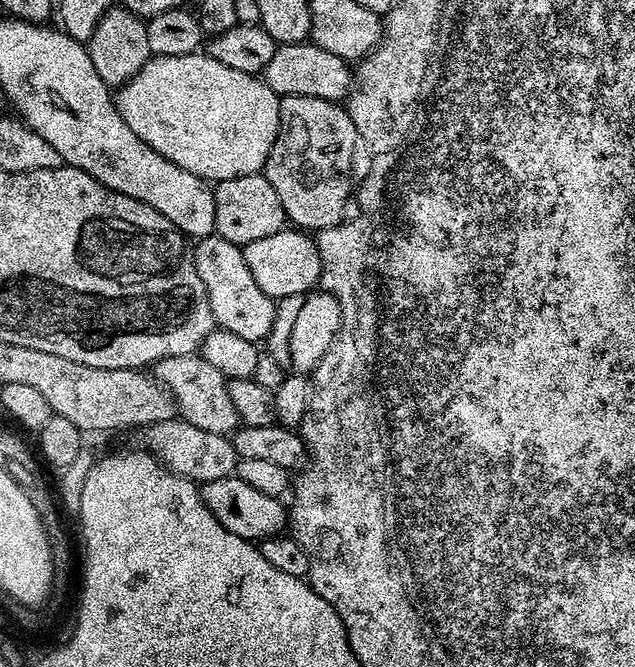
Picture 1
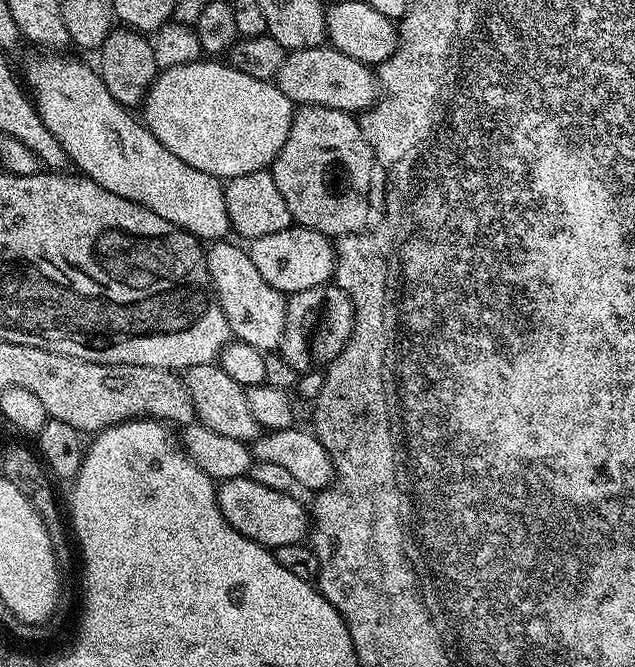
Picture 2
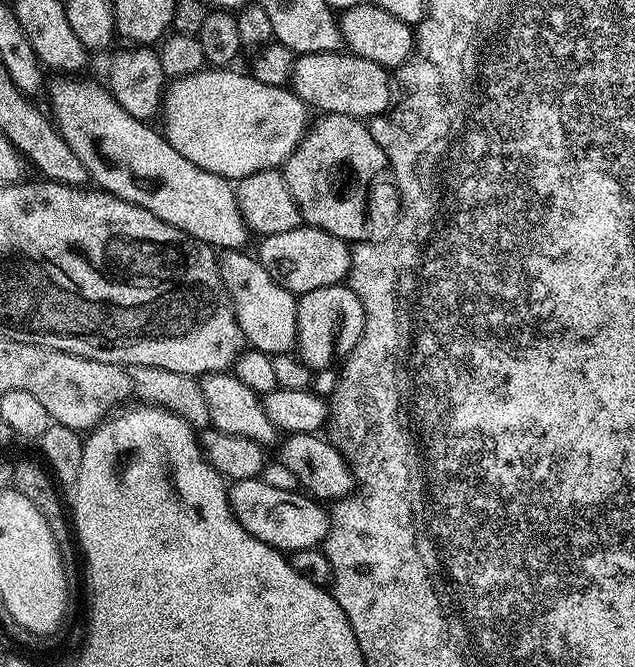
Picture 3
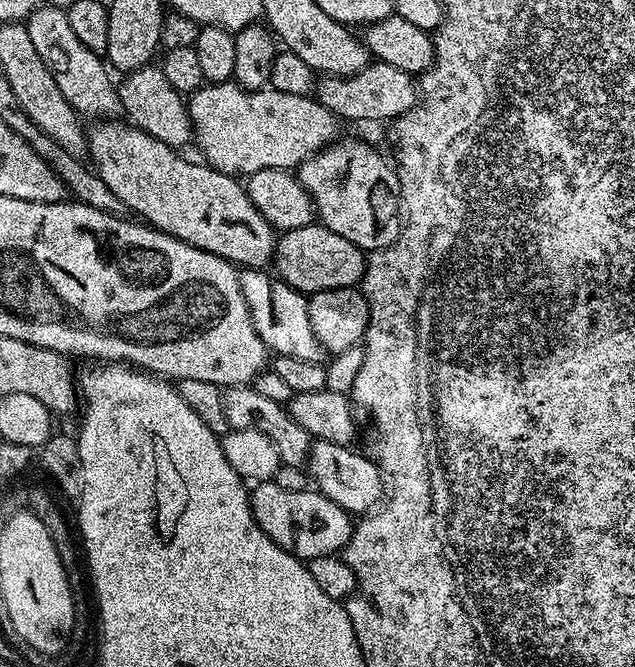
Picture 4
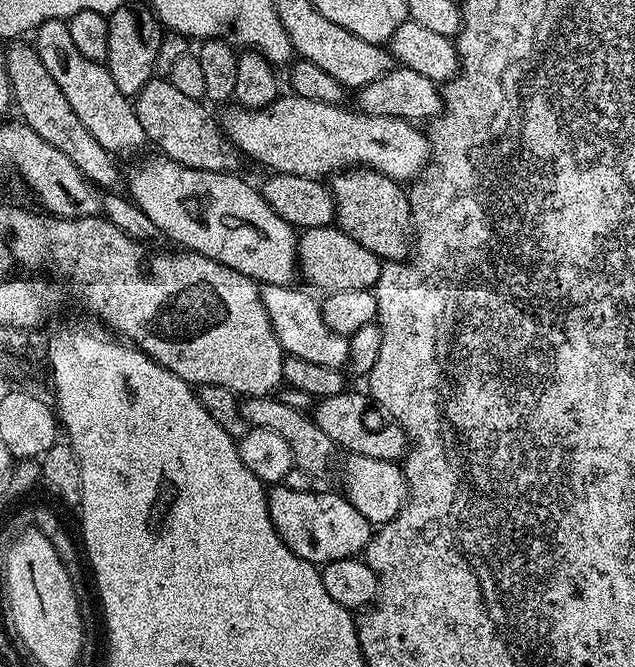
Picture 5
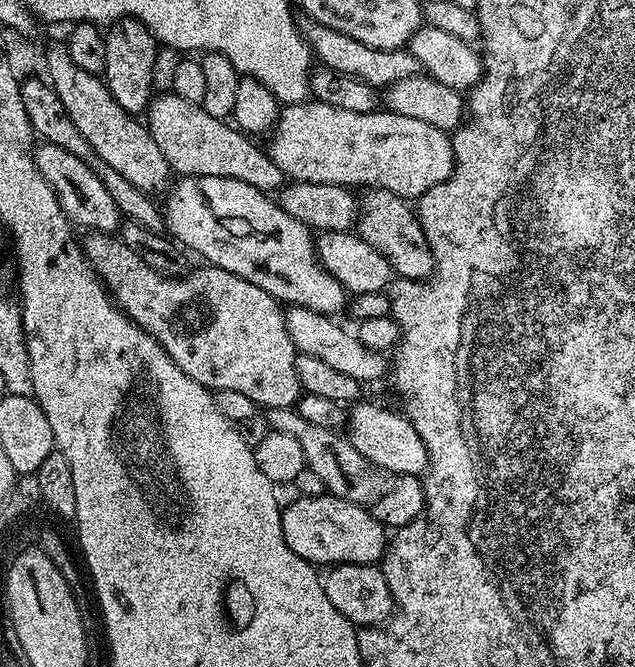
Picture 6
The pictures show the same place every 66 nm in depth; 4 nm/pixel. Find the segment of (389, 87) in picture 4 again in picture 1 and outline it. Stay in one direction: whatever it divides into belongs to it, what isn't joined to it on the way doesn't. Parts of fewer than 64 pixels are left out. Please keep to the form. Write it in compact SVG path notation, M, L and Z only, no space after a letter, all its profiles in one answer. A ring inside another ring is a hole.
M311 42L279 45L274 50L274 58L270 58L270 63L263 70L262 79L281 98L309 96L340 102L354 87L354 72L349 61L338 58L338 54L330 54L330 50L322 50L322 46Z

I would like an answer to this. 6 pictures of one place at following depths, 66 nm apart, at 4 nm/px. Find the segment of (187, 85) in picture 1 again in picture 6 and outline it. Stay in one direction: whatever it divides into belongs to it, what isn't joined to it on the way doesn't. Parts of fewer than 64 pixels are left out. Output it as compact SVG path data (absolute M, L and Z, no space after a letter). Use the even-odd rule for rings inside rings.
M319 102L290 104L281 107L270 139L272 141L266 144L268 156L274 166L278 166L278 170L282 170L282 174L292 182L342 184L352 190L364 184L365 189L385 188L405 198L418 198L426 194L428 188L449 180L456 167L449 133L426 122L418 122L418 118L406 118L406 114L394 114L387 110L355 112L338 110L338 106Z

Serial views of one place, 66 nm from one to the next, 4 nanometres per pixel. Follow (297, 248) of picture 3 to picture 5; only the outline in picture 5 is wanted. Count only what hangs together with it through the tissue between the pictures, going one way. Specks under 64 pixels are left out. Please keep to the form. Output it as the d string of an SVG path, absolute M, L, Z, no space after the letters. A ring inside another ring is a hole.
M338 226L303 229L296 241L296 263L299 275L305 276L313 284L313 289L324 288L325 293L375 289L382 267L379 256L366 250L366 246L359 242L354 242L354 238L350 238L350 234Z

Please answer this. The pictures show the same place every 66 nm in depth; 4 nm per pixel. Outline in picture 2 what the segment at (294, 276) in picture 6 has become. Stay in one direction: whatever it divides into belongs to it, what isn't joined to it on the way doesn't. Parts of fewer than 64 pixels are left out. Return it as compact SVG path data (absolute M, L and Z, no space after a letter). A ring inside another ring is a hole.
M40 54L37 60L28 64L28 84L31 99L34 101L42 122L46 122L46 130L62 142L62 150L66 150L69 161L77 164L79 171L88 179L98 182L110 194L118 194L130 202L138 202L146 206L146 210L154 210L158 218L166 218L166 222L174 222L182 230L189 232L201 242L225 239L229 235L228 211L224 197L224 184L219 179L202 170L194 170L178 154L170 154L152 131L144 127L139 119L131 116L125 105L119 104L106 90L104 78L95 67L83 64L68 54Z

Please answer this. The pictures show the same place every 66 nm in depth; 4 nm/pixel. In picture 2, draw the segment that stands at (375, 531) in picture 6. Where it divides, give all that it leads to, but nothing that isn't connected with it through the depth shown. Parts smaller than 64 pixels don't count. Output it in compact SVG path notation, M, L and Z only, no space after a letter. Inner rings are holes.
M251 475L219 481L216 497L226 522L230 522L230 526L234 526L238 534L257 540L269 550L275 550L278 546L299 544L309 535L309 509L305 505L303 508L292 492L269 490L268 487L254 482Z

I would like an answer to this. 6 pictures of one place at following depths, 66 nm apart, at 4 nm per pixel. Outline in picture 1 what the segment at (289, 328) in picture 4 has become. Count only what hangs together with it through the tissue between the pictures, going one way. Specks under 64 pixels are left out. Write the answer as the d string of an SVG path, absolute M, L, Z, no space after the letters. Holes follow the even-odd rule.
M215 234L201 236L194 244L194 259L202 286L206 286L206 294L210 298L213 321L234 334L242 334L242 338L247 340L267 341L274 326L277 301L267 296L258 282L254 282L254 274L250 274L250 266L246 266L243 247L226 242L226 238Z

